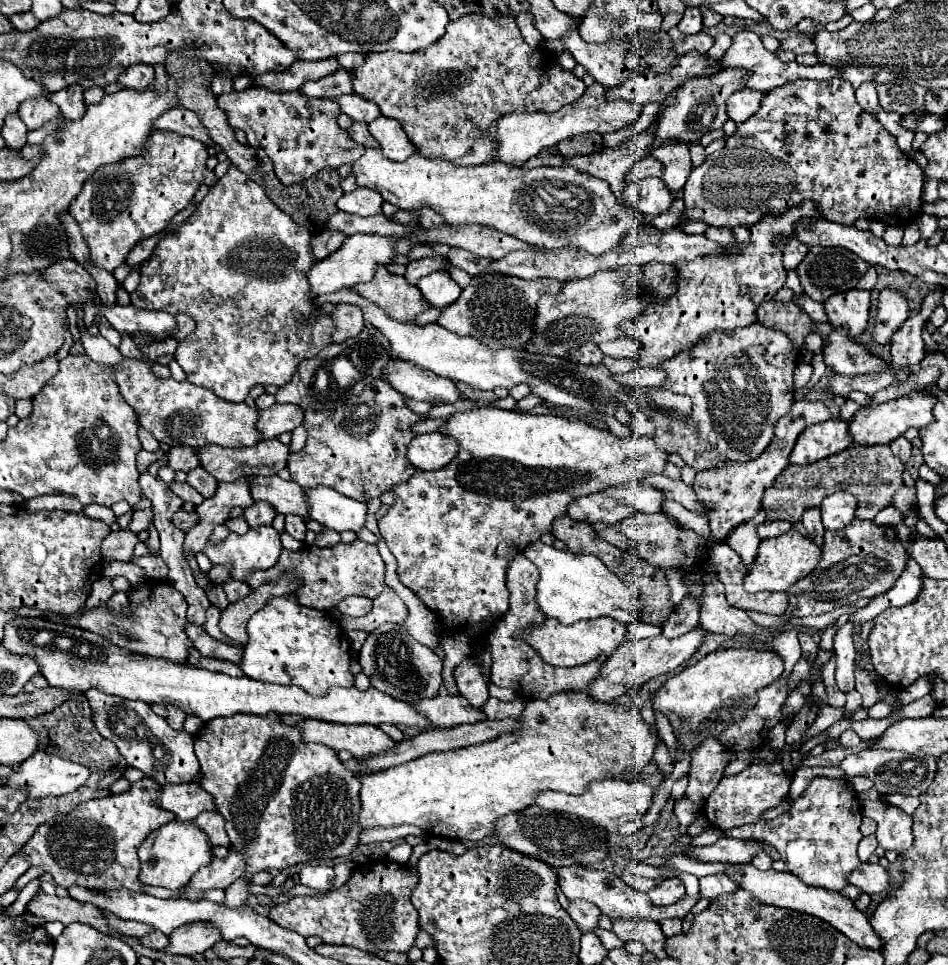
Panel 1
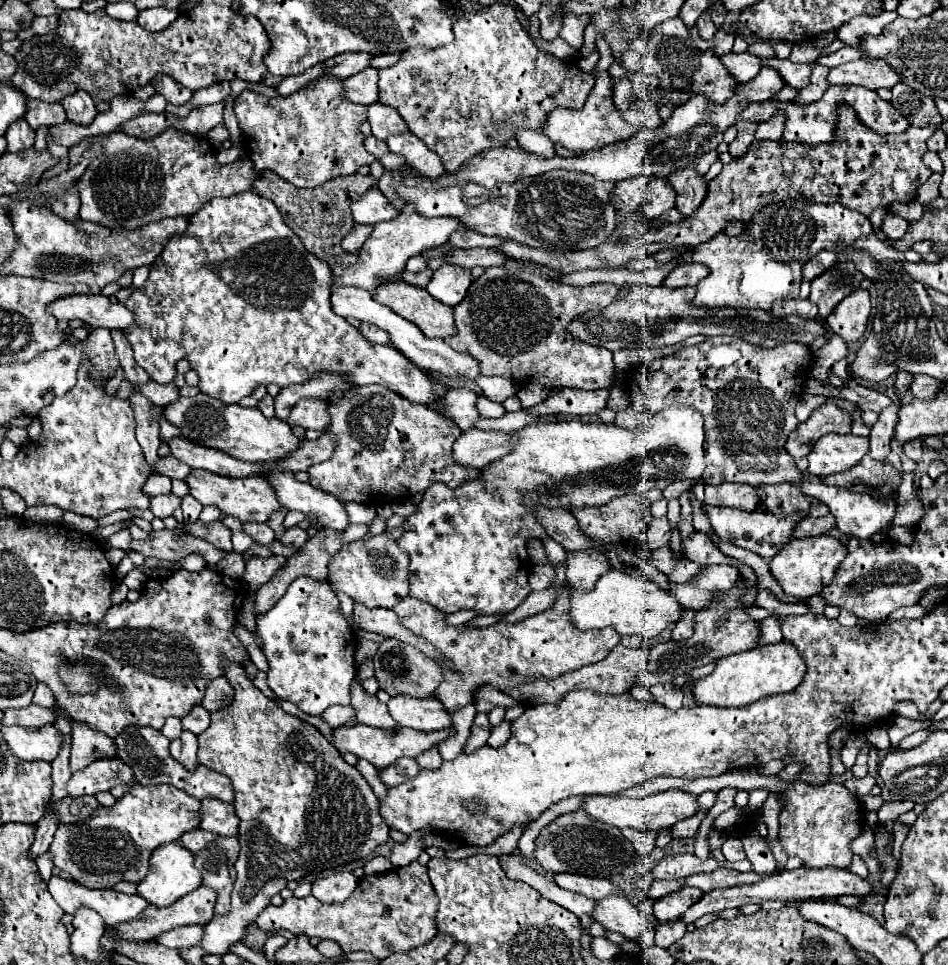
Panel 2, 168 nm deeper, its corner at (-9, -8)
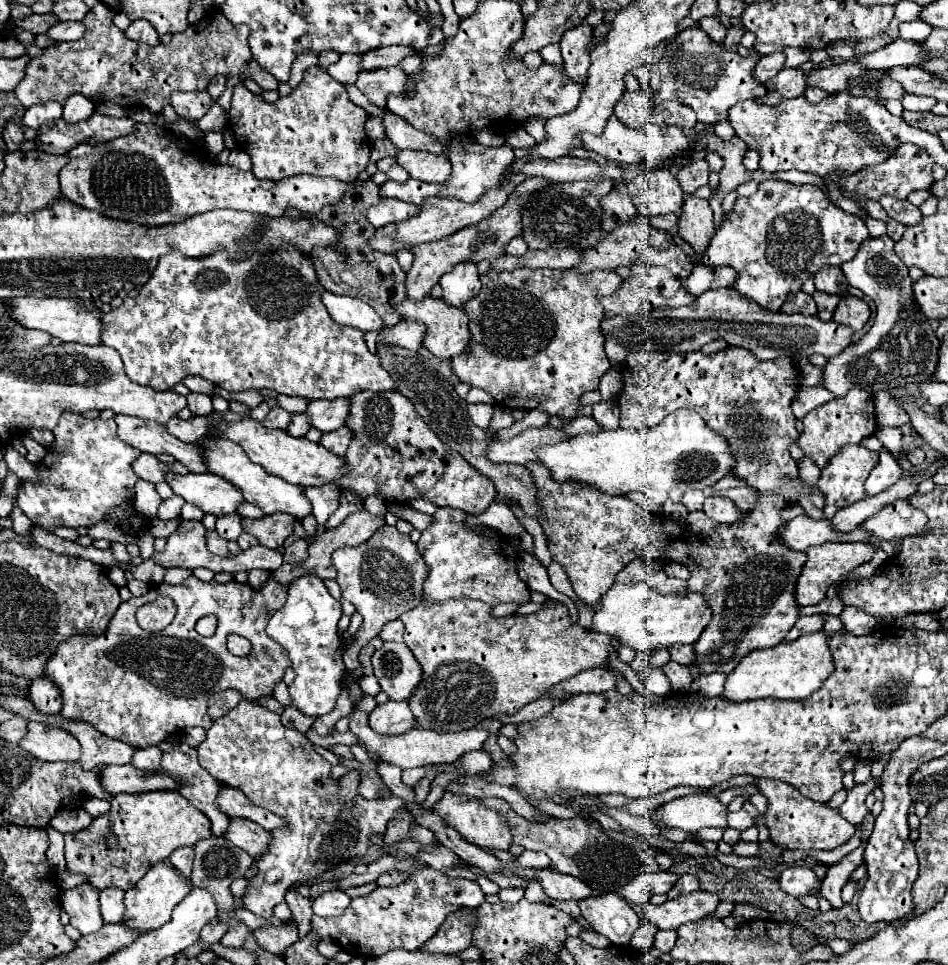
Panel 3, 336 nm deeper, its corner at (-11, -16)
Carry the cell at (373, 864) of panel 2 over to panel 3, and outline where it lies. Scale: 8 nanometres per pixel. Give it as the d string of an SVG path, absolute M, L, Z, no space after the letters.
M388 872L388 874L382 874L376 882L380 884L380 886L396 886L396 884L400 884L400 882L406 882L408 880L408 872Z

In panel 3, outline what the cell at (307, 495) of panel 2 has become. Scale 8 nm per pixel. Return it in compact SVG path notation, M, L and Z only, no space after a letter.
M204 436L198 442L198 446L202 448L202 456L204 456L204 464L206 464L208 472L234 484L242 492L244 500L250 504L256 504L264 514L286 512L286 514L292 514L296 518L304 518L312 512L312 504L308 502L308 498L304 496L304 492L298 486L292 486L286 480L280 480L278 476L264 472L264 468L250 462L250 458L242 452L242 448L236 442L226 440L226 438L220 440L220 438L206 438Z

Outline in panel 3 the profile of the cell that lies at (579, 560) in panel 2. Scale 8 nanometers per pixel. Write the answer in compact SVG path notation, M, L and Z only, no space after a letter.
M528 462L526 468L530 470L530 476L536 486L536 500L540 500L544 512L544 520L540 520L540 524L548 538L548 550L552 554L552 560L566 570L574 592L588 606L602 598L602 594L614 584L614 576L634 558L678 562L690 570L692 576L688 578L688 588L692 592L704 594L712 608L712 620L708 628L702 632L700 640L694 644L696 660L702 660L698 664L698 670L702 674L730 674L748 652L780 644L788 630L800 618L794 588L806 564L806 552L796 552L788 548L784 542L780 542L780 528L788 524L780 516L780 512L792 506L792 502L782 494L758 492L754 504L756 508L752 508L742 522L718 524L712 532L692 532L686 520L650 514L626 496L610 496L590 484L576 484L570 480L558 482L552 478L550 470L540 462Z

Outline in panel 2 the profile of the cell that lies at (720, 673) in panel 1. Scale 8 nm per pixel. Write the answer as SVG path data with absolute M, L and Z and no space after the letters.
M790 642L756 646L750 652L724 656L718 660L712 674L694 680L692 696L696 704L718 708L744 708L760 698L776 696L780 692L792 692L806 674L806 664L798 650Z

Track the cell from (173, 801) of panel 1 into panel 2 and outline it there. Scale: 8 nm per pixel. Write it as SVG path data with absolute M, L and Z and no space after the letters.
M218 798L200 800L200 828L212 830L220 836L236 836L238 834L238 818L234 814L234 806L222 802Z

